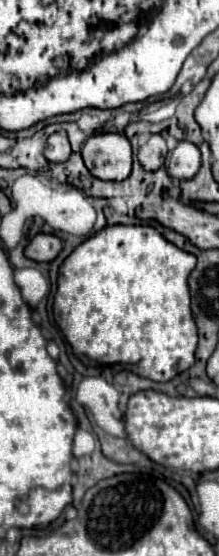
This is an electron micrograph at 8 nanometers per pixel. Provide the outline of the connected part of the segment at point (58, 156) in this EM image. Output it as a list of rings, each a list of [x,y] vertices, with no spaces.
[[[53,133],[47,139],[47,147],[45,147],[45,157],[51,163],[63,163],[67,161],[71,155],[71,145],[69,139],[65,137],[65,133]]]

